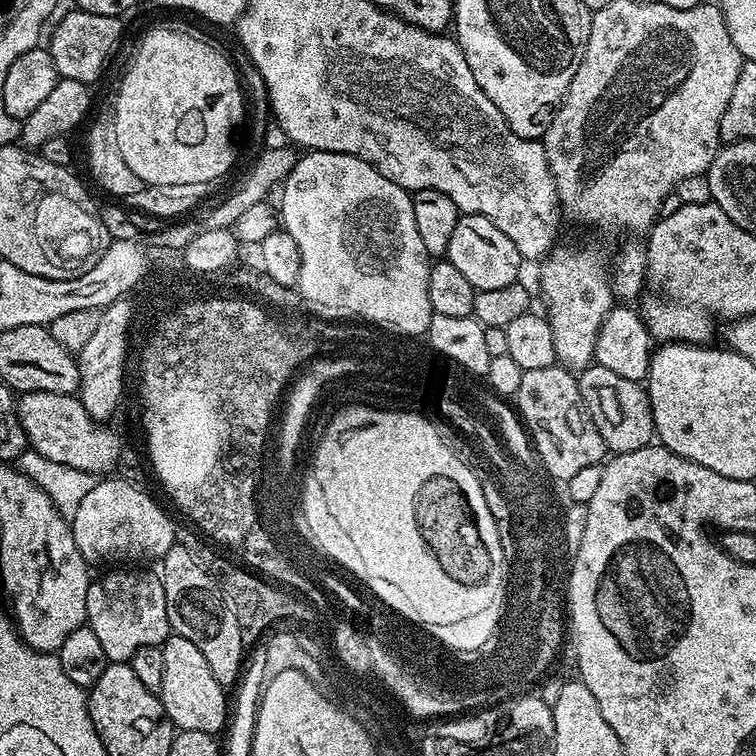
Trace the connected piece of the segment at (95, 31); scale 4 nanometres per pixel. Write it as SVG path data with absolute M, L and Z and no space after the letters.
M71 10L60 21L55 21L52 41L46 44L48 53L54 58L56 75L60 78L74 78L74 82L95 85L95 80L104 72L116 43L120 40L121 17L106 14L90 14Z

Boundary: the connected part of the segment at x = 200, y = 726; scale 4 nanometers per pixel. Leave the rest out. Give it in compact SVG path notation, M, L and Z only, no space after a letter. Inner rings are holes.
M169 635L162 645L162 659L162 686L158 695L173 729L181 732L202 730L202 734L211 736L223 733L230 720L230 696L218 678L214 678L198 646L187 638Z

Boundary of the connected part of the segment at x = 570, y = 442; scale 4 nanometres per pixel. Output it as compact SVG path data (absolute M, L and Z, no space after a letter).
M553 366L521 372L518 390L514 397L514 408L534 445L535 455L543 471L548 473L551 479L568 481L574 478L574 474L578 474L578 470L600 464L605 459L606 449L602 442L602 434L598 434L598 426L594 426L594 418L590 418L590 410L582 398L579 379L569 369Z

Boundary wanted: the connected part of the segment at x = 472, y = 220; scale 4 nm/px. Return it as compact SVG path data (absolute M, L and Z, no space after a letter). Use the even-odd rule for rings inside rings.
M461 215L460 221L454 226L454 234L450 237L446 258L474 286L477 292L499 290L501 286L517 283L520 277L522 257L518 246L490 222L485 216Z

